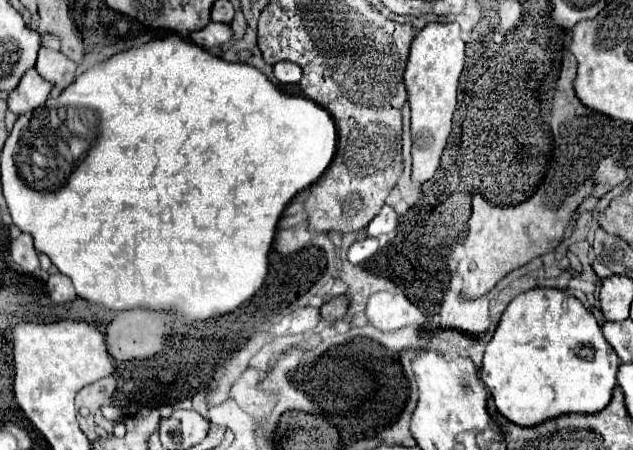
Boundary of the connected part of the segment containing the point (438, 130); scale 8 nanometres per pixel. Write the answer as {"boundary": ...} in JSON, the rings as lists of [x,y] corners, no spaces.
{"boundary":[[[428,23],[416,33],[404,71],[408,103],[412,109],[412,181],[426,183],[438,169],[446,147],[452,113],[456,109],[458,79],[464,67],[464,39],[458,23]]]}

